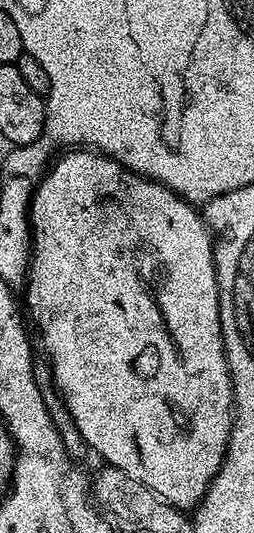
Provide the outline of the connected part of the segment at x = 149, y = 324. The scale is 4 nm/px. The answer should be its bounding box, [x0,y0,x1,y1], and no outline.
[23,150,235,509]

